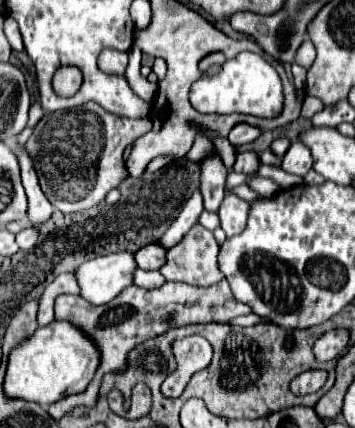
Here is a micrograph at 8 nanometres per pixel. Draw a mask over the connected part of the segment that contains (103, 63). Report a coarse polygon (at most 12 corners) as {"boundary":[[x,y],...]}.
{"boundary":[[104,49],[98,67],[108,74],[123,75],[128,53]]}

